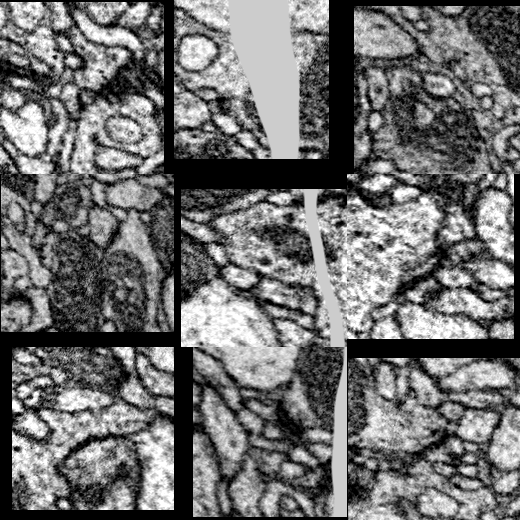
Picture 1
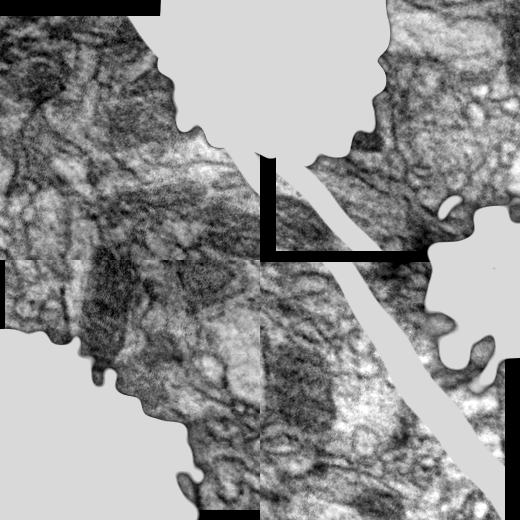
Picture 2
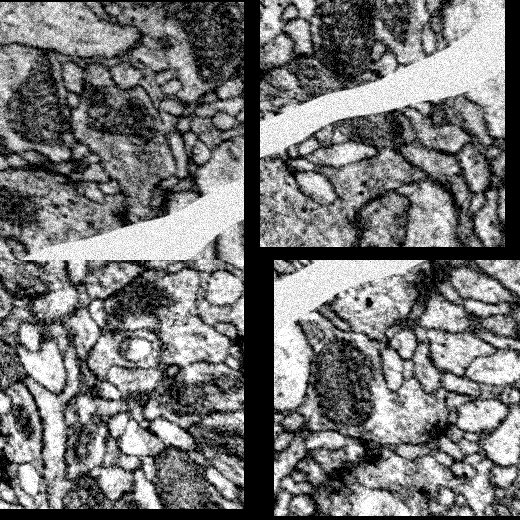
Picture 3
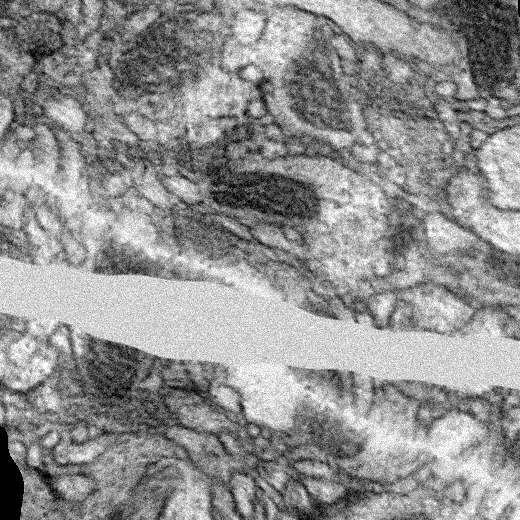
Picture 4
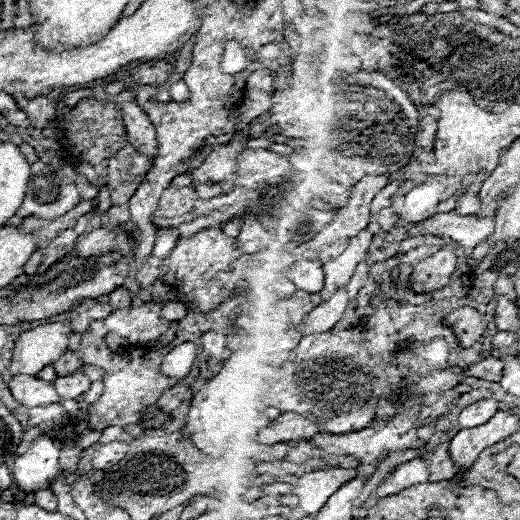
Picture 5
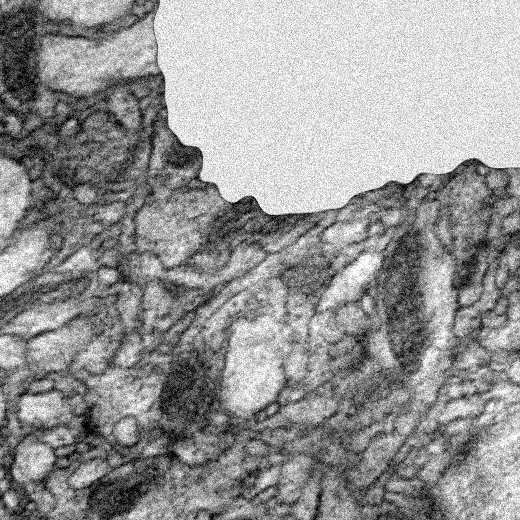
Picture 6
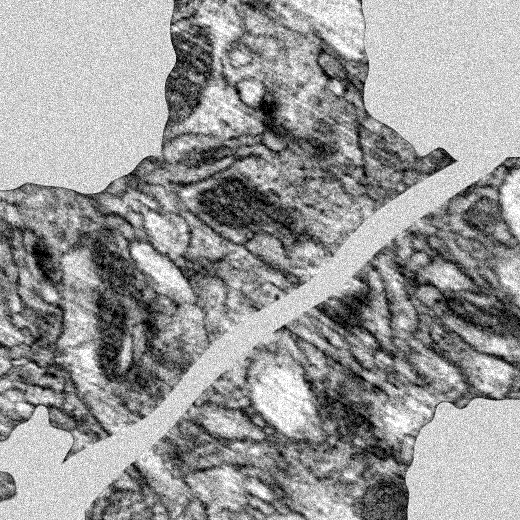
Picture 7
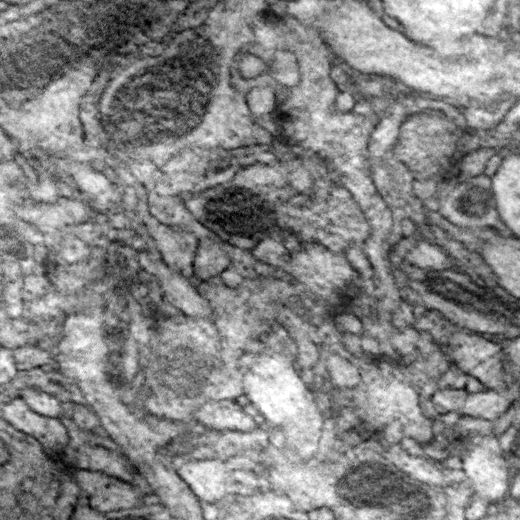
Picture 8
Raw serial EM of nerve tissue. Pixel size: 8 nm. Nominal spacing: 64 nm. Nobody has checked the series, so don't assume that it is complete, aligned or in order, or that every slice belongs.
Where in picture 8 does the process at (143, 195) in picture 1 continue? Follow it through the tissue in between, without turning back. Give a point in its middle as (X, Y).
(178, 250)

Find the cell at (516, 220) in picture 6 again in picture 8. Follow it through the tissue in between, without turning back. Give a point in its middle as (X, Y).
(27, 230)

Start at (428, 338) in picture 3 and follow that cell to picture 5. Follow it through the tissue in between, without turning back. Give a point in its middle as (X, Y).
(39, 347)

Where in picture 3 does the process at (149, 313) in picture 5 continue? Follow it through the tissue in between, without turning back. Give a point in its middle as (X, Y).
(455, 384)

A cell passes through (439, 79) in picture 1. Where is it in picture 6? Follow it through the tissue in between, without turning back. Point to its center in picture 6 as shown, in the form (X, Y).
(125, 107)

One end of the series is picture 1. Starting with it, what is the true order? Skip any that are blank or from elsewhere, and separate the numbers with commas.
1, 3, 4, 2, 6, 7, 8, 5

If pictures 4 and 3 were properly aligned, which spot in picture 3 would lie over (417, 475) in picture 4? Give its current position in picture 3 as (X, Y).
(425, 446)

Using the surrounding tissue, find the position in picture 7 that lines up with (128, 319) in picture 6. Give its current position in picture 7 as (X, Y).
(407, 338)

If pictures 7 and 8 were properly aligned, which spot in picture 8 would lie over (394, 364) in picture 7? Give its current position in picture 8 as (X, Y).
(379, 346)

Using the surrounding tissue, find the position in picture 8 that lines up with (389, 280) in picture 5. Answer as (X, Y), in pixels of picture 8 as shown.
(128, 268)

